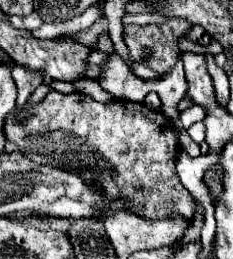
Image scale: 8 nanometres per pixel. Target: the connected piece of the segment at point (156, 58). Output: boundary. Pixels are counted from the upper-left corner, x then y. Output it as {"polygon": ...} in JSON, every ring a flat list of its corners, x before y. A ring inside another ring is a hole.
{"polygon":[[166,19,160,25,124,25,122,39,128,47,128,57,134,63,146,63,156,73,166,75,166,73,172,71,172,67,176,65,176,61,180,57,178,41,182,37,186,37,190,29,192,29,192,23,188,19]]}

